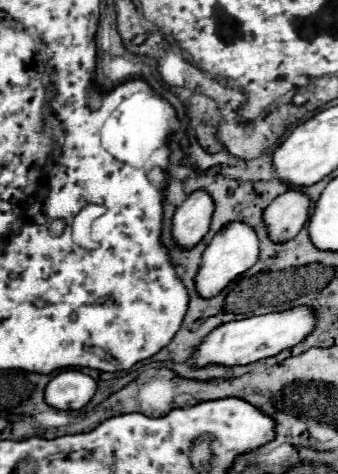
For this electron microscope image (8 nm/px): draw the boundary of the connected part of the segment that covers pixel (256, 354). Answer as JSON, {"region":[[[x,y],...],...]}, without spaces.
{"region":[[[296,305],[286,311],[276,311],[276,313],[266,313],[258,317],[246,317],[240,321],[224,323],[216,327],[196,349],[192,363],[196,367],[204,367],[210,363],[220,363],[220,365],[248,365],[272,355],[278,355],[286,349],[292,349],[300,341],[304,341],[312,331],[316,329],[316,311],[306,307],[306,305]]]}

